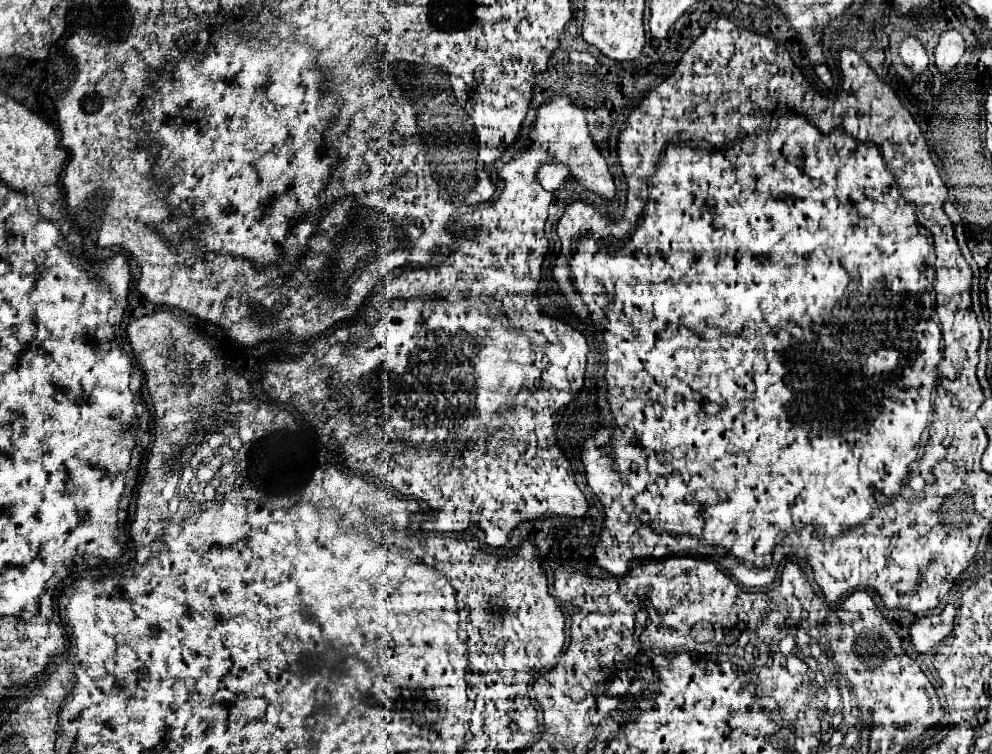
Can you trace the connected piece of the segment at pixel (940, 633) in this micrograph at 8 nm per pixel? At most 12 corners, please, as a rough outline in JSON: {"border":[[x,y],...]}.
{"border":[[954,605],[940,615],[920,617],[909,640],[924,653],[954,625]]}

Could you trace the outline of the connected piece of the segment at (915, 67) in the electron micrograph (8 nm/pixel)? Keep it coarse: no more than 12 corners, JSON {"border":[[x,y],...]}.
{"border":[[916,37],[900,43],[904,65],[916,75],[930,67],[930,57]]}

